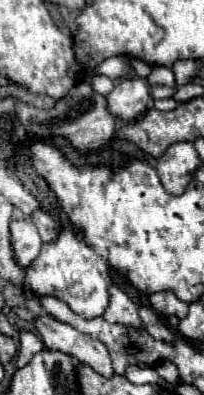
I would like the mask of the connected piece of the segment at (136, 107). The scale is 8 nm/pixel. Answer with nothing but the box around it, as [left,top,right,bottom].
[107,59,149,121]

